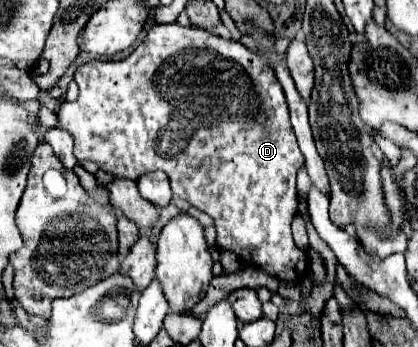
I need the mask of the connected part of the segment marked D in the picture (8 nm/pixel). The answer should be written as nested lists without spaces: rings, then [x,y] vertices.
[[[177,23],[171,25],[155,25],[147,37],[141,41],[141,45],[121,61],[93,61],[77,67],[75,71],[75,81],[79,85],[79,99],[73,103],[63,103],[57,111],[59,127],[67,129],[75,137],[75,157],[77,161],[91,159],[99,165],[99,169],[115,175],[115,177],[125,177],[131,181],[137,181],[143,173],[161,169],[169,175],[171,189],[177,197],[189,201],[189,205],[197,207],[199,211],[207,213],[217,229],[217,247],[233,251],[241,261],[247,265],[261,267],[267,275],[273,275],[279,281],[285,283],[299,283],[307,275],[307,253],[301,251],[291,237],[291,221],[297,215],[297,171],[303,167],[303,153],[297,147],[297,139],[293,133],[293,127],[287,119],[287,101],[283,99],[283,89],[279,87],[279,81],[275,79],[275,71],[271,71],[269,63],[263,61],[255,51],[247,49],[239,41],[229,41],[221,39],[217,35],[207,33],[205,29],[195,29],[195,27],[181,27]]]

